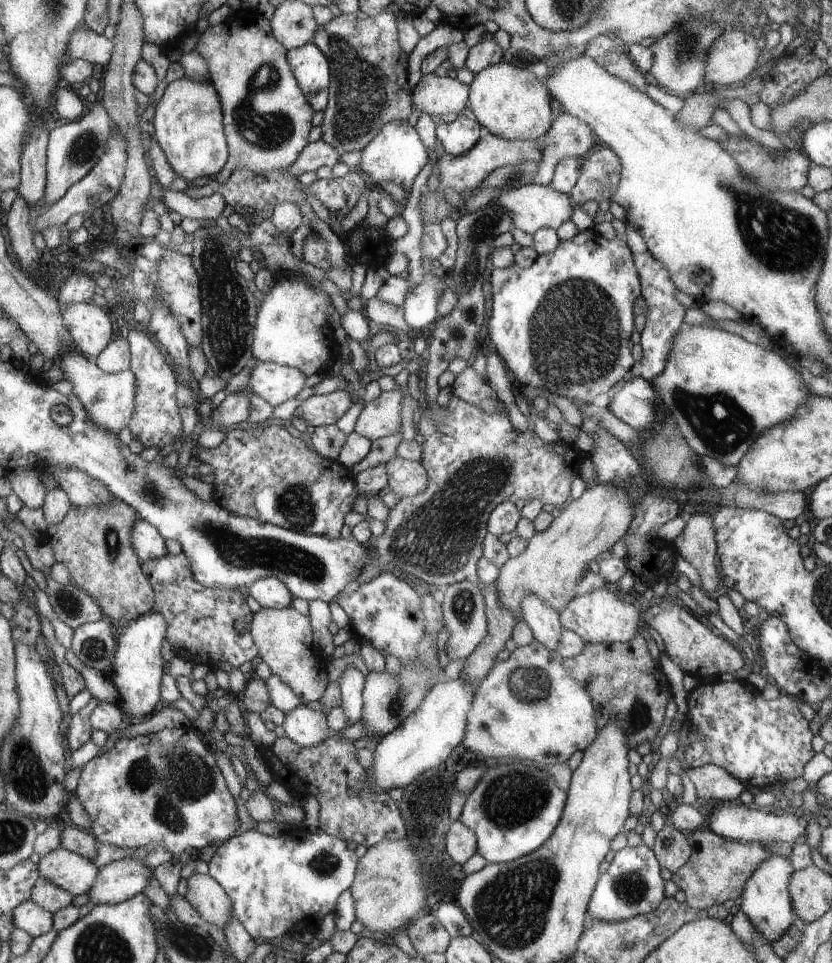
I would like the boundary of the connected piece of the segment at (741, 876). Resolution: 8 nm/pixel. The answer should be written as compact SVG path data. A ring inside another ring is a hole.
M706 827L687 834L687 840L692 848L692 855L684 866L669 874L669 877L679 890L686 893L685 903L701 913L704 913L705 908L723 904L726 900L740 900L745 883L772 853L759 841L732 841L720 837Z

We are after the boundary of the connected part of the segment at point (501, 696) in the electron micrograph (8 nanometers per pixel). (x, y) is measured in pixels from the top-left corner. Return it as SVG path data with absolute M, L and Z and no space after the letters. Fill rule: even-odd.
M533 641L527 646L517 646L517 648L511 652L510 658L508 658L506 662L496 663L475 690L474 703L469 713L468 727L466 728L466 733L460 746L464 746L466 750L472 750L472 752L476 752L476 754L480 754L480 756L484 756L484 758L498 758L498 762L500 762L500 758L506 758L506 760L508 760L508 758L510 758L510 760L525 759L526 761L536 764L551 766L566 763L575 752L587 749L598 737L599 726L597 707L588 690L586 690L572 674L568 674L563 660L563 656L557 651L552 651L548 647L544 647L542 643Z

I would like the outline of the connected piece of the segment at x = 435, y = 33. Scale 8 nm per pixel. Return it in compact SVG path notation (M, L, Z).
M447 22L446 29L441 29L438 26L437 30L432 30L430 34L426 34L420 38L420 42L416 44L416 48L412 50L412 86L417 86L422 76L420 66L424 58L434 52L434 50L449 46L453 43L458 43L463 40L463 34L456 26L450 26Z

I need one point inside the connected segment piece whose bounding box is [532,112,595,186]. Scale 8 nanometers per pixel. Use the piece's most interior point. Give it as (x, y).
(568, 137)

